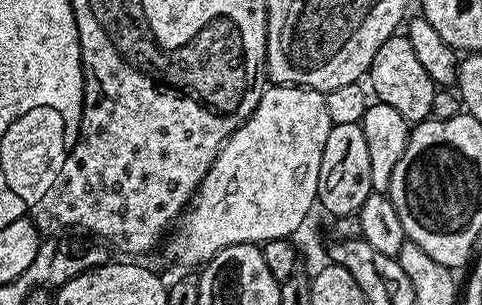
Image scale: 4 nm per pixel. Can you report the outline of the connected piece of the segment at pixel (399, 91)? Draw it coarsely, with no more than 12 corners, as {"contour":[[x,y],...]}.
{"contour":[[408,34],[379,45],[374,96],[410,125],[434,114],[438,88]]}

